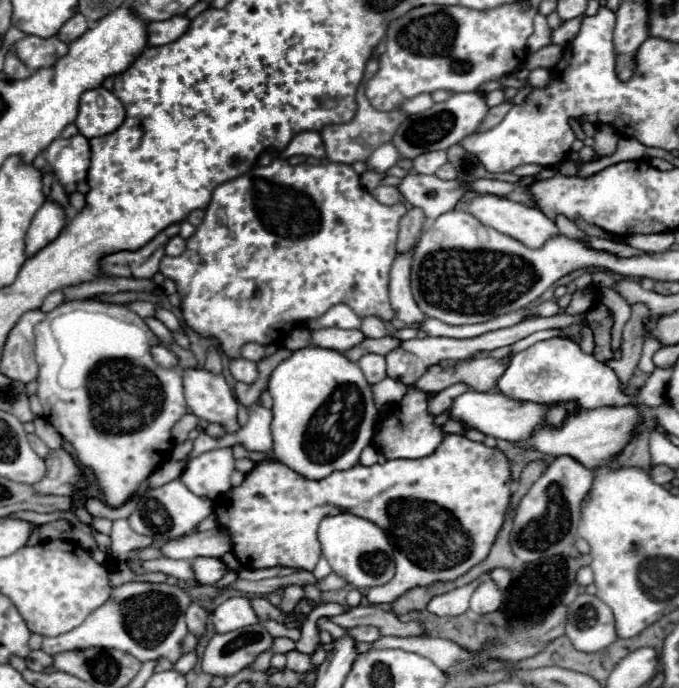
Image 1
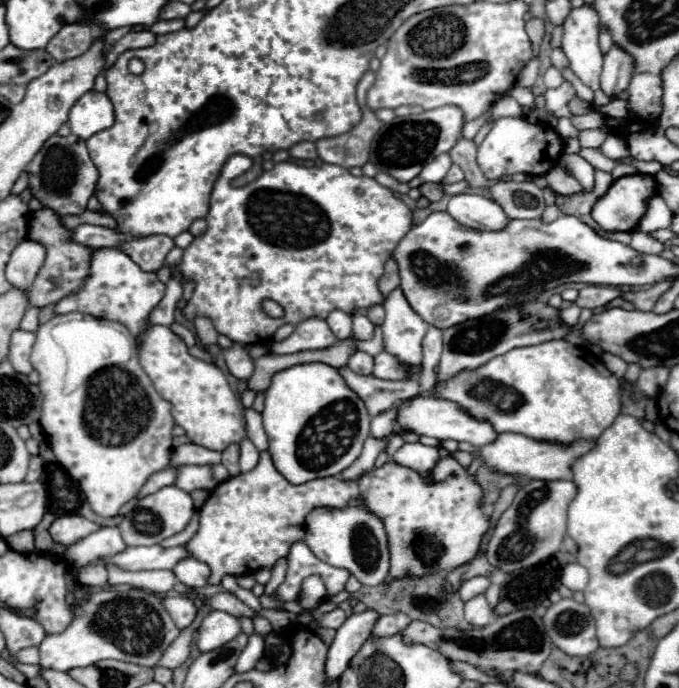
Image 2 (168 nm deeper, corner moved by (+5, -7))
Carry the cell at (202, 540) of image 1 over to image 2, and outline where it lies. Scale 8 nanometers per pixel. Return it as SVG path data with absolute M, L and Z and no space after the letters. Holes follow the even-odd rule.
M151 545L151 547L127 547L123 553L117 553L115 557L109 557L105 561L93 561L93 563L115 563L121 569L129 569L129 571L173 569L185 557L189 557L185 545L171 547L171 549L165 549L161 545Z

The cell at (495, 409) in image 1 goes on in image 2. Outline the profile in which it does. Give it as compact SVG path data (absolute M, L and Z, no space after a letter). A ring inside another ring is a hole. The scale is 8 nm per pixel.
M415 397L415 399L399 403L397 409L399 409L397 425L403 429L409 429L413 433L419 433L419 435L429 435L439 441L445 441L445 439L467 441L477 447L483 447L485 443L493 443L493 439L497 439L497 431L493 431L493 427L489 427L489 423L481 423L481 419L473 419L473 415L469 415L469 411L461 411L461 407L457 407L457 403L445 403L445 399Z

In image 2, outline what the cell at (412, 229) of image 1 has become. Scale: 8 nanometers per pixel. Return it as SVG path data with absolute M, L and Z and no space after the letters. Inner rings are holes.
M391 257L391 259L385 263L385 275L381 277L381 281L379 281L379 287L381 287L381 293L383 293L383 295L387 295L387 293L389 293L389 291L393 291L397 285L399 285L397 261Z

